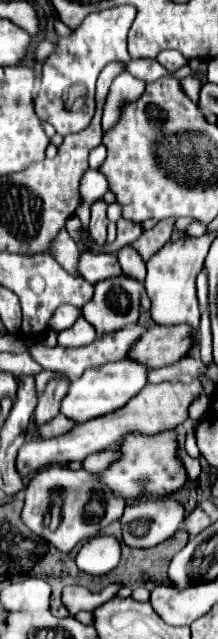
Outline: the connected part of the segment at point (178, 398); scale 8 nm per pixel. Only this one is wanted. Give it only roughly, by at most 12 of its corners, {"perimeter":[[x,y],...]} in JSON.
{"perimeter":[[198,380],[148,384],[118,412],[26,442],[20,476],[82,462],[128,432],[174,430]]}

